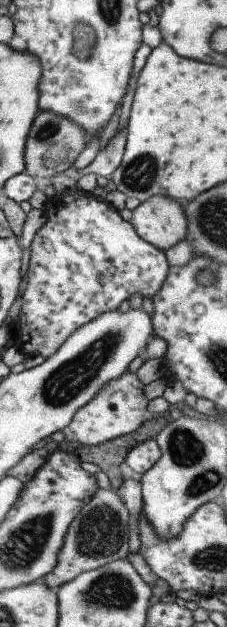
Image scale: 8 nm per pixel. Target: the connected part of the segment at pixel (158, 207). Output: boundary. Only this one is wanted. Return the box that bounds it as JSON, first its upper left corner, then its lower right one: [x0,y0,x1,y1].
[132,195,188,251]

